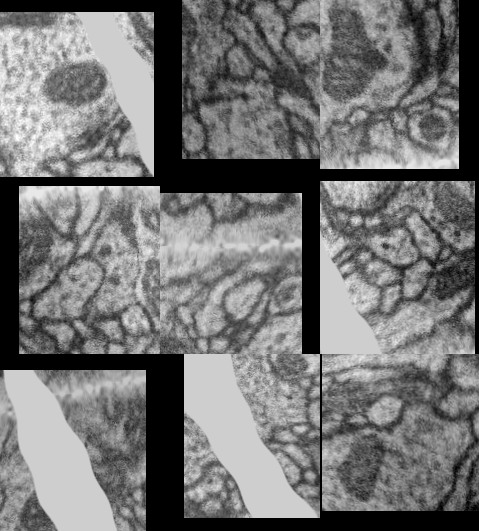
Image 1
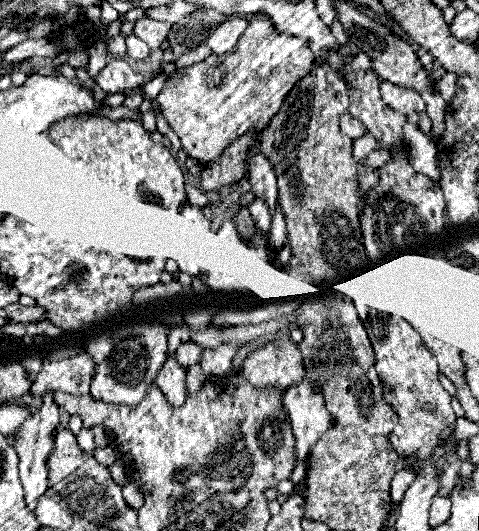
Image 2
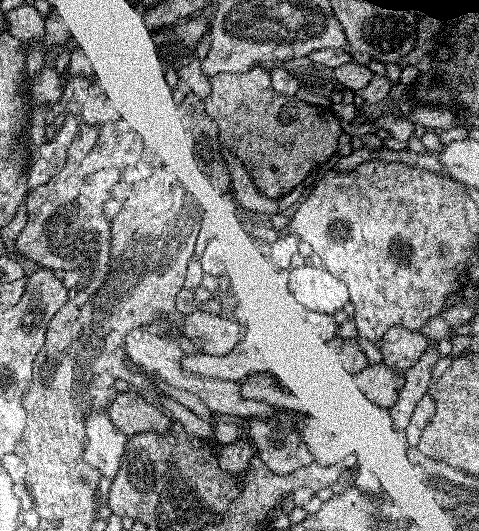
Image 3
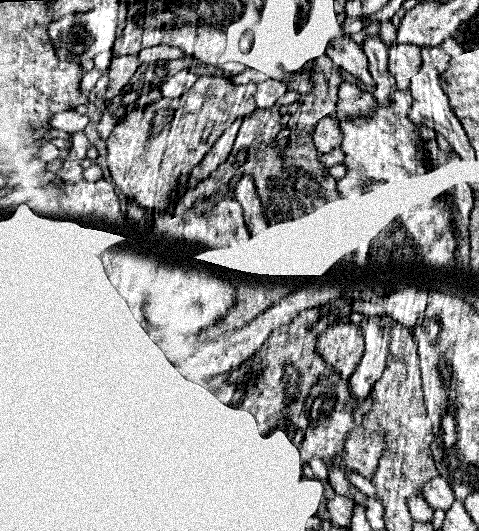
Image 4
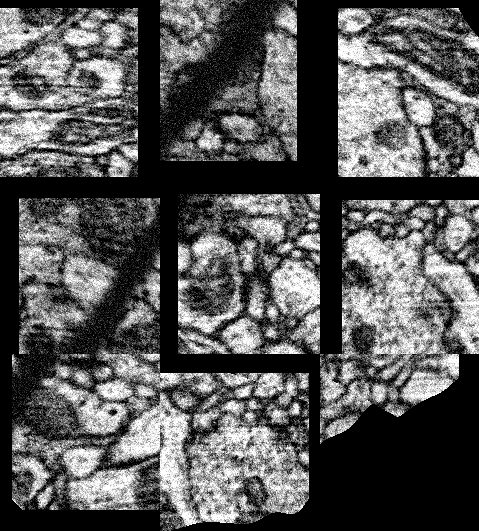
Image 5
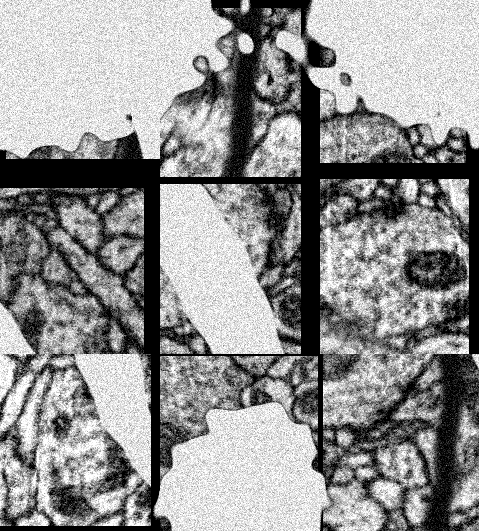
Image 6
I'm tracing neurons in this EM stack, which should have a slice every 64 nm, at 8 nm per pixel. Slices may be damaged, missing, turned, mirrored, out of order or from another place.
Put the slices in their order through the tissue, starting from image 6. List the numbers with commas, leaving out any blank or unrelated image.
6, 1, 4, 3, 2, 5

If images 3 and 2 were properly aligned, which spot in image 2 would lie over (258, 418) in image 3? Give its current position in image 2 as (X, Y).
(154, 338)

